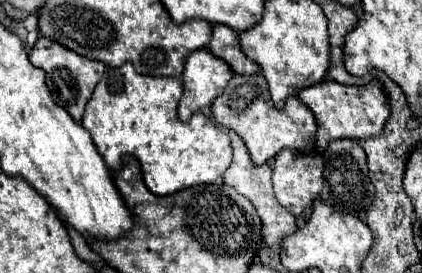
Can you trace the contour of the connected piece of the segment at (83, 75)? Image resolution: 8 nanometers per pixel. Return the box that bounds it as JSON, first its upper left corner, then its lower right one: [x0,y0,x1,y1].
[29,38,105,122]

